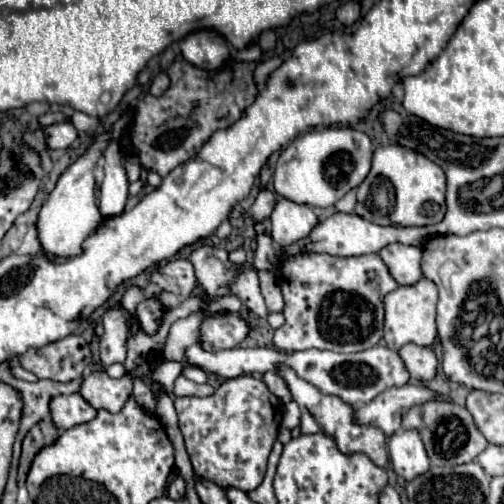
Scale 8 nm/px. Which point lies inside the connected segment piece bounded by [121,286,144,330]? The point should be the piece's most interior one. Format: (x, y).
(134, 295)

